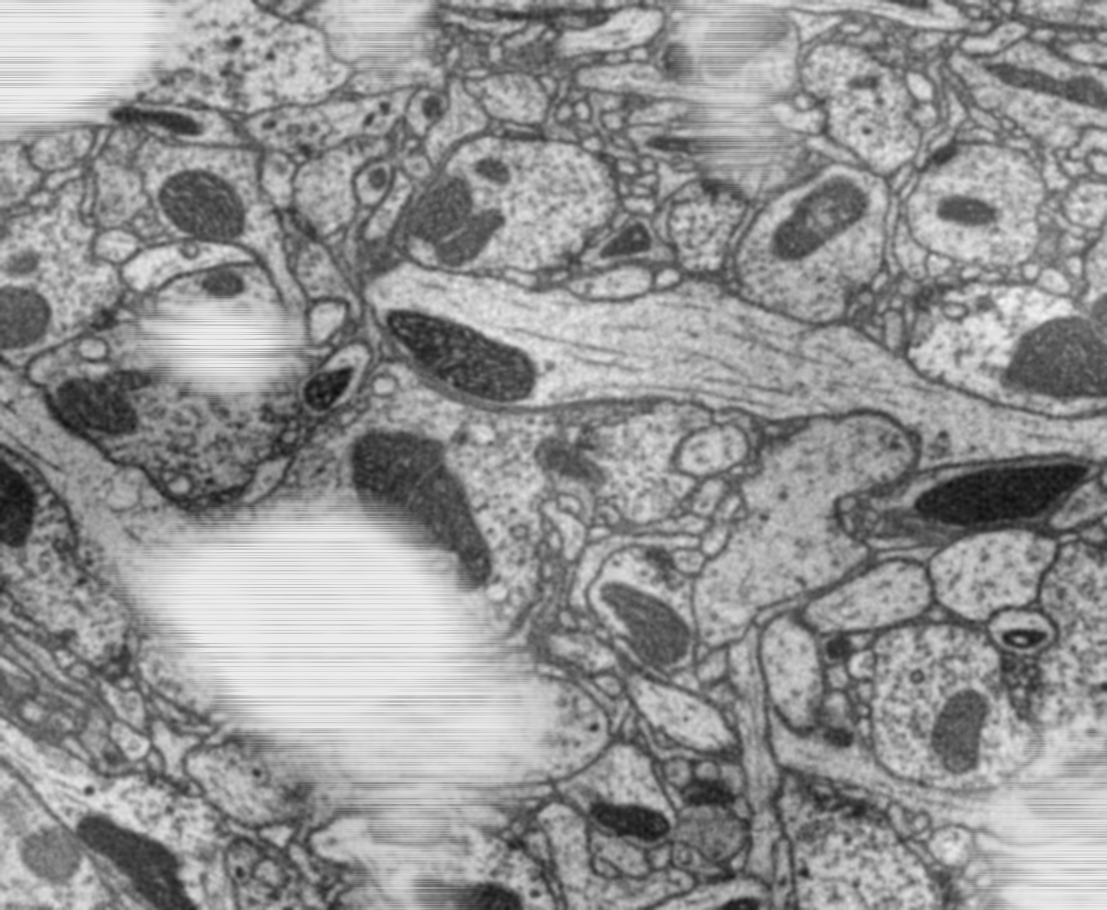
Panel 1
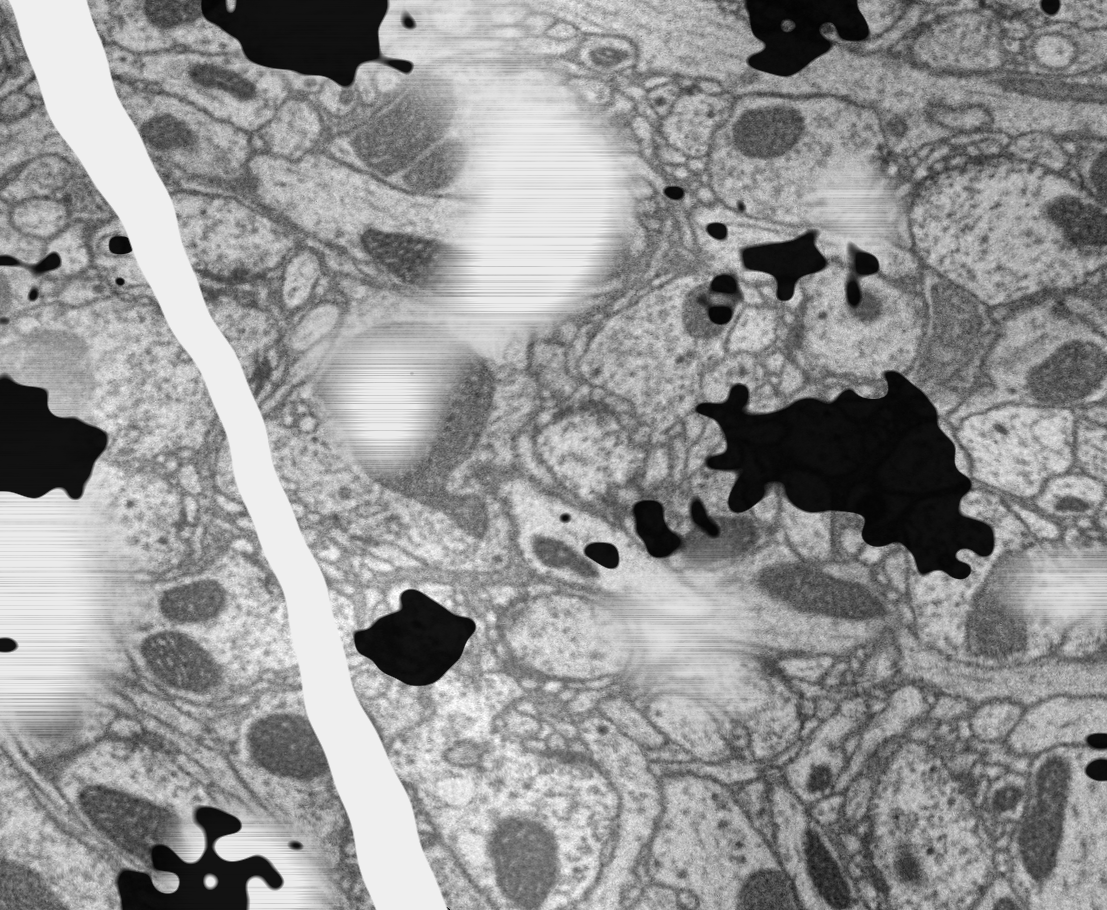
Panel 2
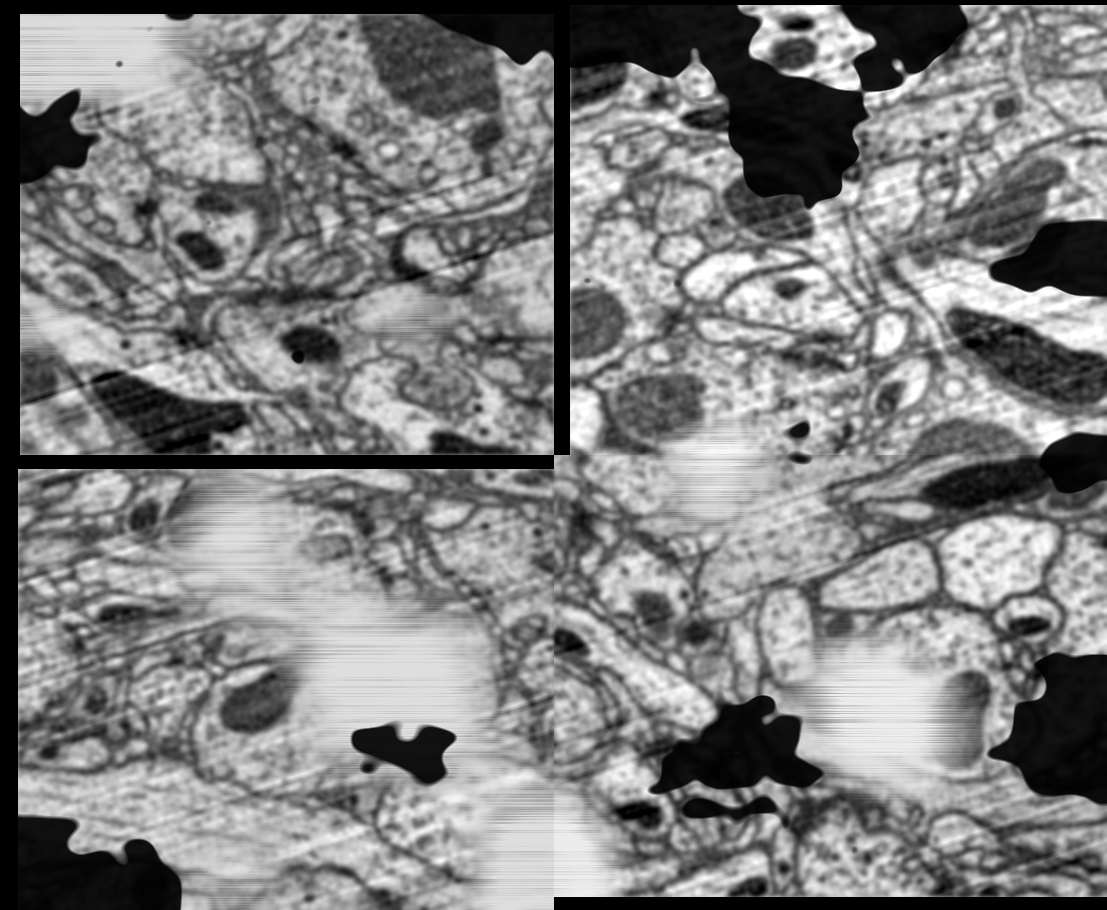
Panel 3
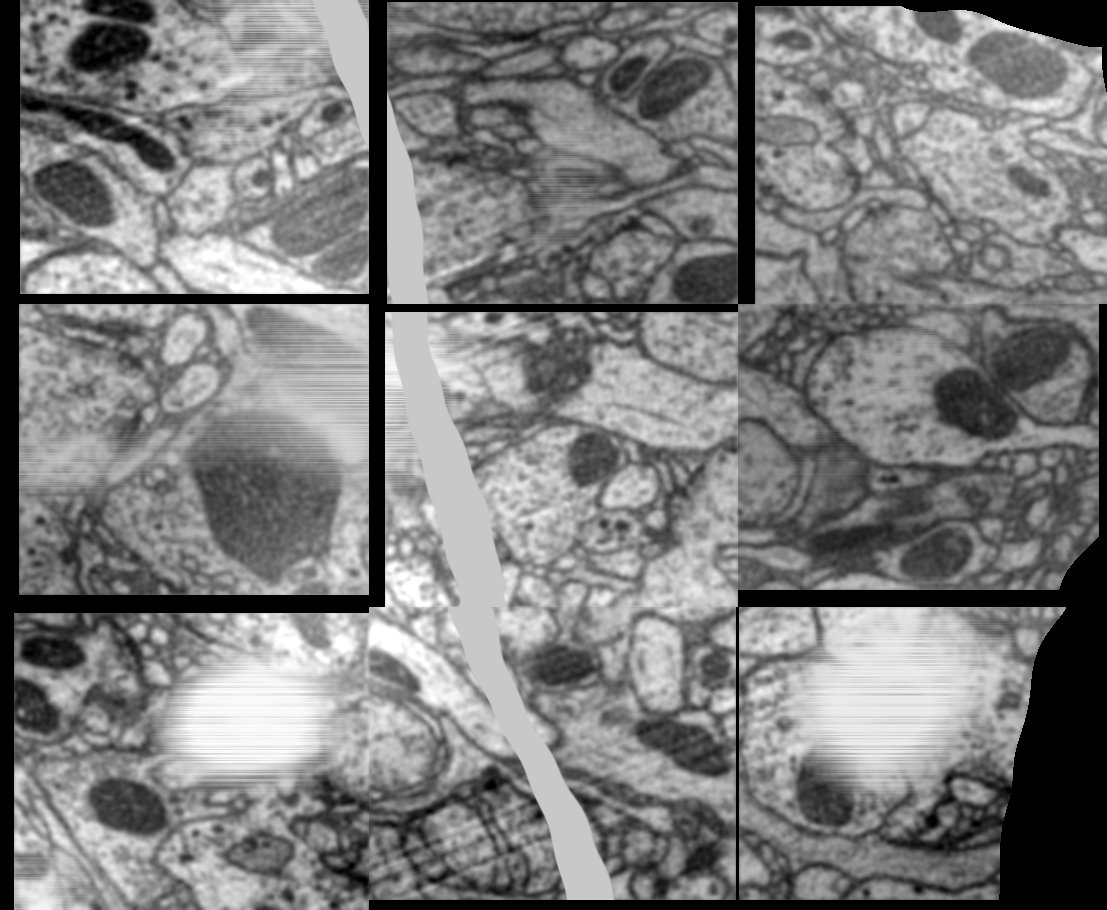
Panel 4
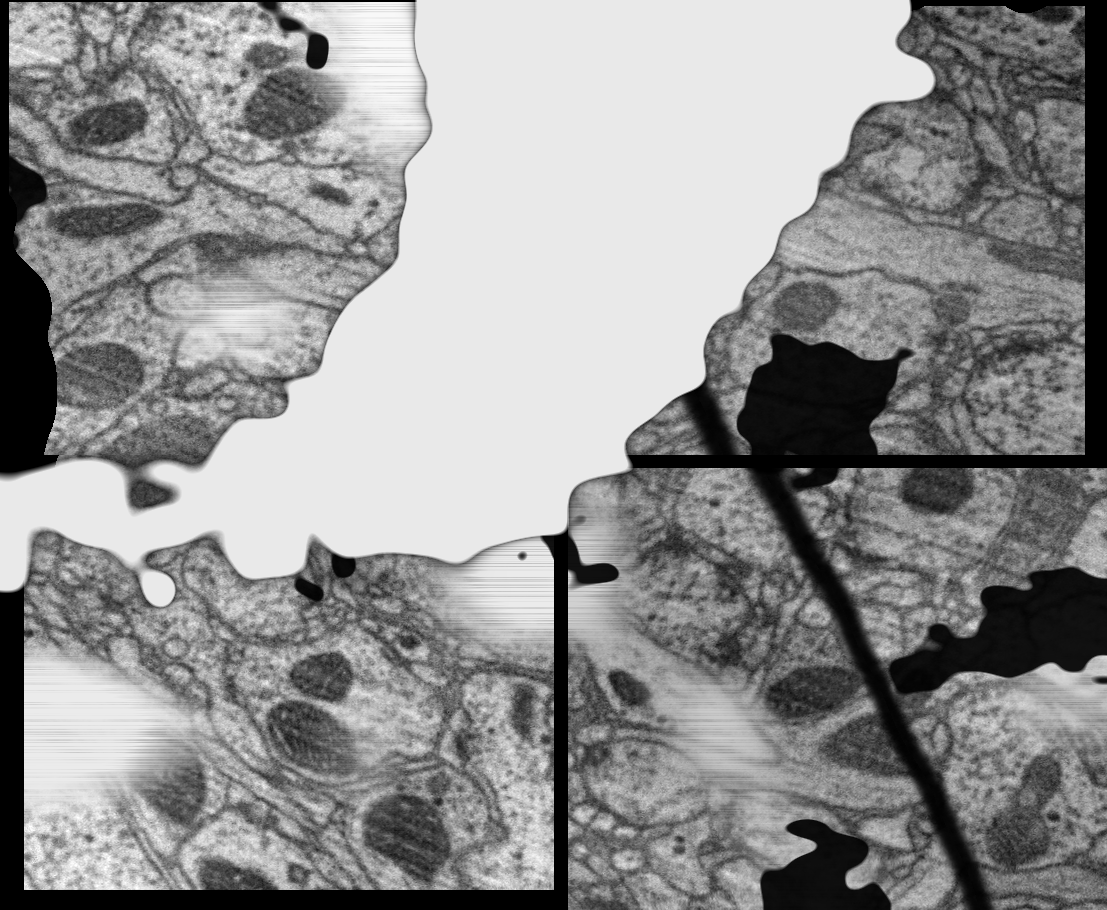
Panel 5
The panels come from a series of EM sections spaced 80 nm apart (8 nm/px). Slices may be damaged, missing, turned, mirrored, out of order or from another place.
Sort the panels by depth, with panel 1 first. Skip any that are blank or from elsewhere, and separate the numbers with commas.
1, 3, 4, 2, 5

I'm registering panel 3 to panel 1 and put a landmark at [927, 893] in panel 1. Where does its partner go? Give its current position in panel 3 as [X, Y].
[926, 880]

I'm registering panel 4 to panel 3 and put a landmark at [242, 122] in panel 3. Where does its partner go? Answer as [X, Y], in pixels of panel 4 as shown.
[76, 555]

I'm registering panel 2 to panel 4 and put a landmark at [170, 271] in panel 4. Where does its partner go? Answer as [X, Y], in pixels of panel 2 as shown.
[280, 205]

